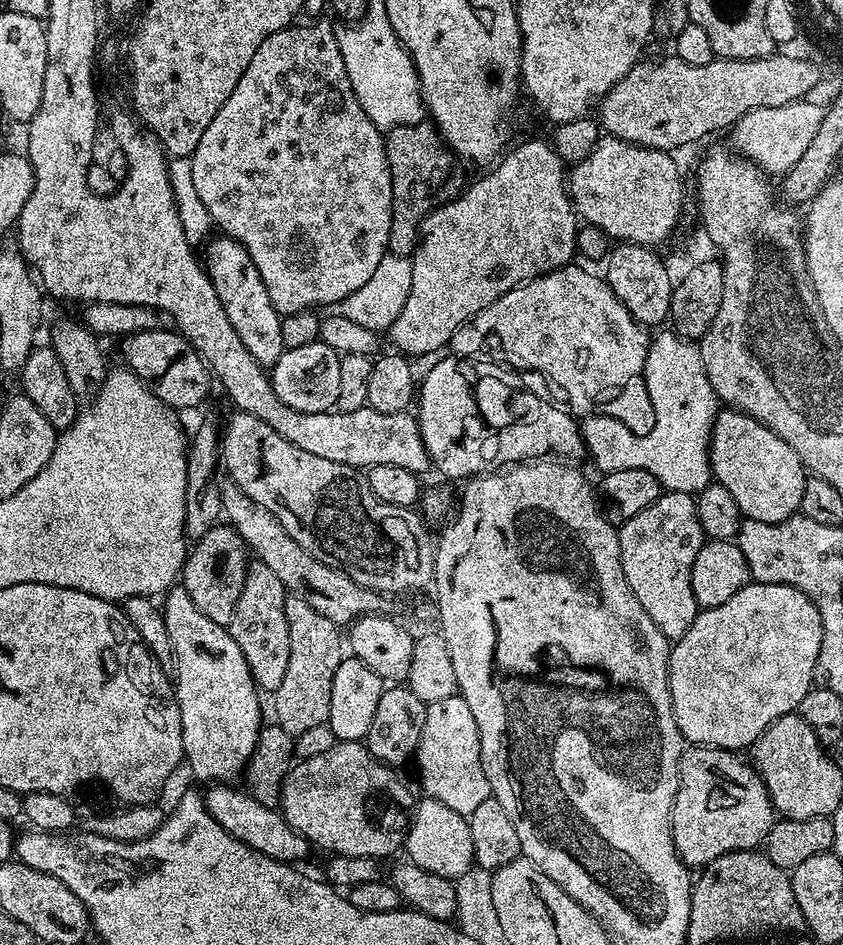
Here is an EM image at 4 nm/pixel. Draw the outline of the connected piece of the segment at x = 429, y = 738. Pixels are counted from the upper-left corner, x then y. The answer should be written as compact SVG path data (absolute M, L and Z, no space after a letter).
M458 694L428 705L414 764L420 767L423 795L429 800L442 802L442 806L450 806L450 810L464 817L474 814L475 808L492 796L492 787L480 757L480 739L474 714L470 714L470 706L466 706Z

